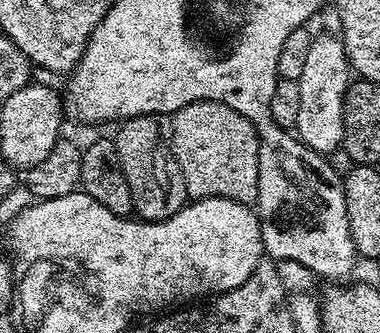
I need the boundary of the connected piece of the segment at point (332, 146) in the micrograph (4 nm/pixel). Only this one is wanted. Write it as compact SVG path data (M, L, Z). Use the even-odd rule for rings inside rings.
M316 34L306 58L303 73L297 81L299 112L295 133L309 149L322 155L336 152L341 146L343 127L343 99L351 80L351 66L345 47L338 36Z

